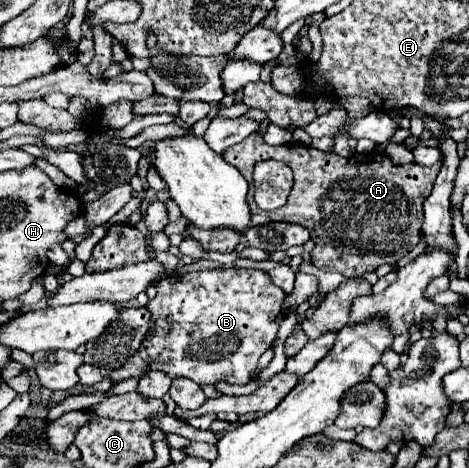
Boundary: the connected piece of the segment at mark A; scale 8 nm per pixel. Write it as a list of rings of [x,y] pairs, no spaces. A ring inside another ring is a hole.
[[[251,134],[243,142],[227,148],[223,158],[247,178],[247,202],[253,214],[251,226],[277,220],[305,226],[315,242],[311,262],[319,270],[341,272],[347,278],[377,270],[381,264],[397,264],[399,258],[419,242],[423,202],[439,172],[439,164],[419,166],[413,162],[397,166],[379,152],[355,152],[349,158],[341,158],[333,152],[321,152],[299,142],[291,142],[289,146],[269,146],[259,134]],[[263,160],[283,160],[295,174],[287,204],[273,212],[261,210],[253,200],[253,170],[255,164]]]

